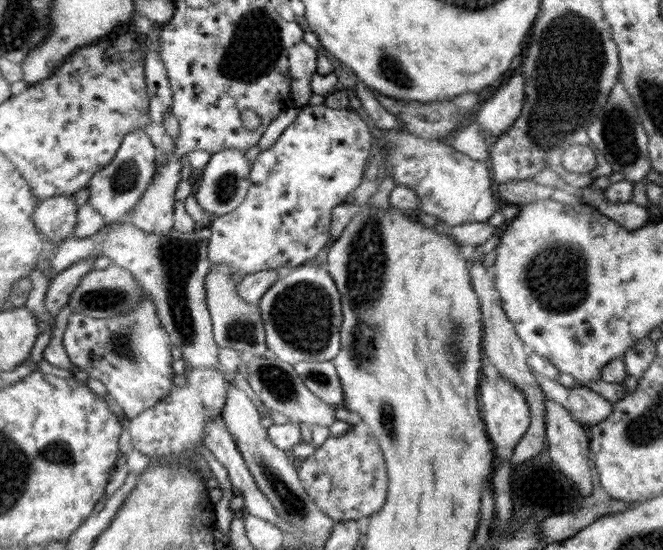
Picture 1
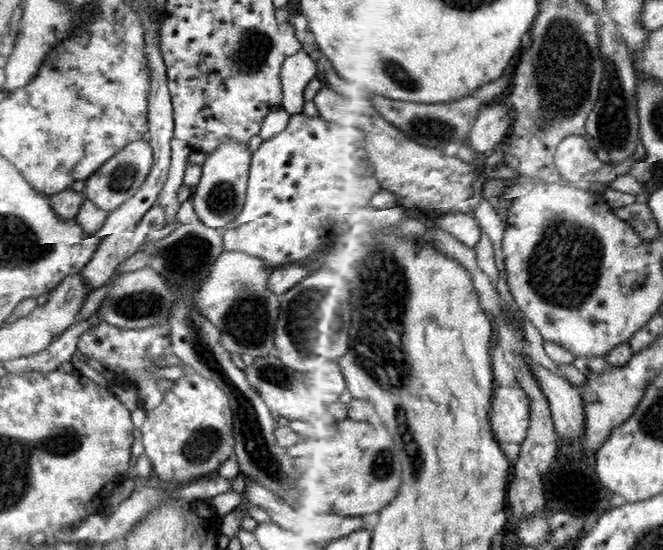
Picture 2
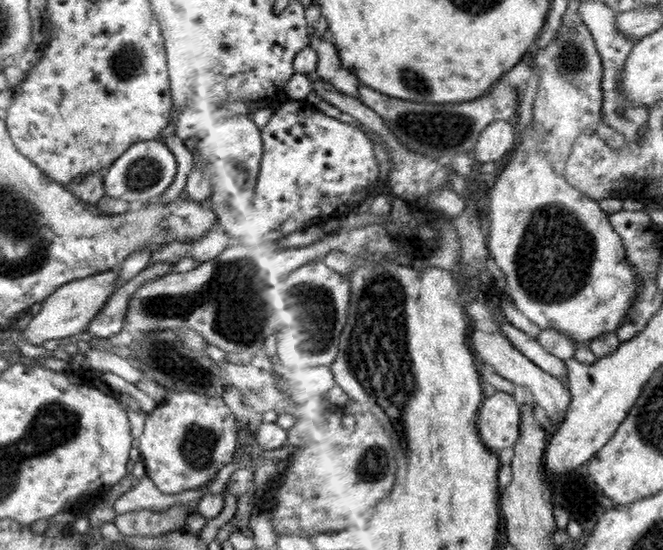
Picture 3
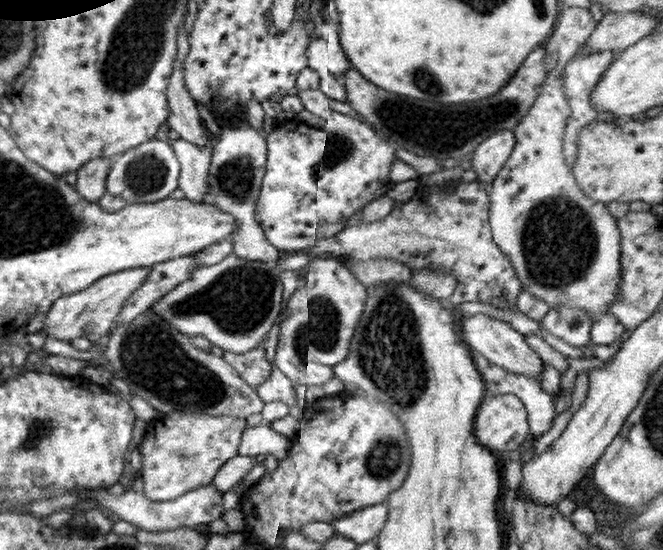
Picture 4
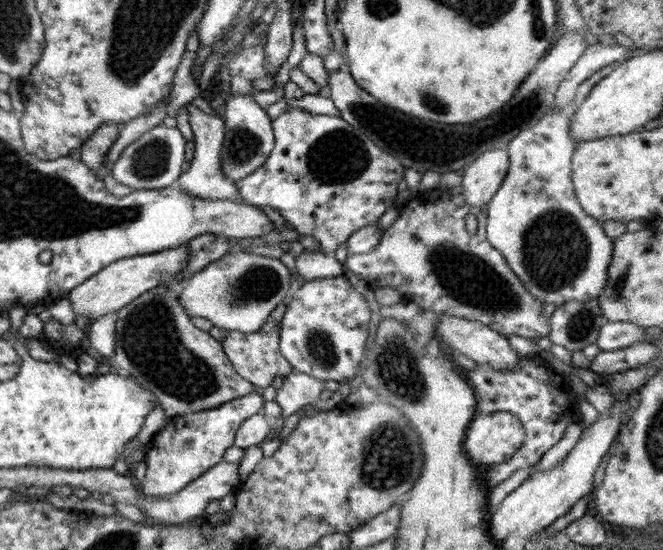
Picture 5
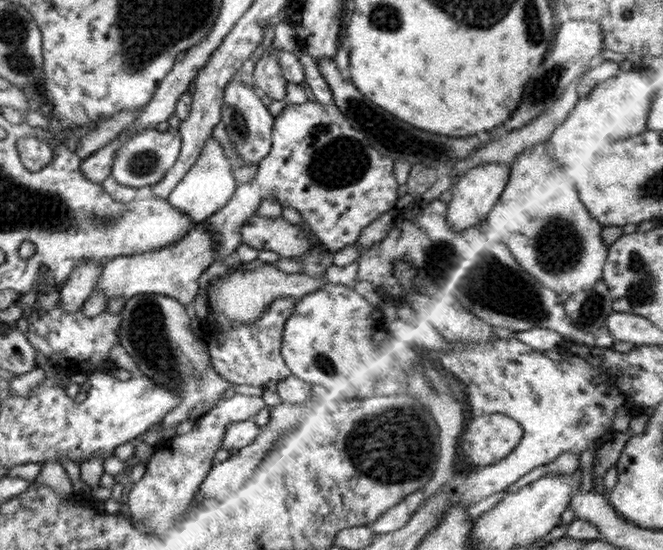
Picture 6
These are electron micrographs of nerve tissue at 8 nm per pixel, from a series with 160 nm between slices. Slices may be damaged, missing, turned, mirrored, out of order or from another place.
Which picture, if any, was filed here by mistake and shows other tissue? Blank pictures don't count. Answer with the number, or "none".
none

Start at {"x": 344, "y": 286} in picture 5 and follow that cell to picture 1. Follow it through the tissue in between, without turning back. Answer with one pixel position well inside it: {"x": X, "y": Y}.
{"x": 302, "y": 314}

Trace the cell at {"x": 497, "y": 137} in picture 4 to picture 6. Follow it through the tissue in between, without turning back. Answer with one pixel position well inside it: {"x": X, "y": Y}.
{"x": 474, "y": 195}

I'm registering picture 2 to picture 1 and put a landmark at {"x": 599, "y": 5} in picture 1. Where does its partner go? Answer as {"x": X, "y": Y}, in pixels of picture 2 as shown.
{"x": 592, "y": 1}

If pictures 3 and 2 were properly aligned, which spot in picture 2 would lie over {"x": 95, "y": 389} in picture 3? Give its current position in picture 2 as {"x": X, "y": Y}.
{"x": 99, "y": 386}

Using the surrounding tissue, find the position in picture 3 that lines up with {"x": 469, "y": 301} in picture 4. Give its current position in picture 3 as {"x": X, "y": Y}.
{"x": 464, "y": 306}

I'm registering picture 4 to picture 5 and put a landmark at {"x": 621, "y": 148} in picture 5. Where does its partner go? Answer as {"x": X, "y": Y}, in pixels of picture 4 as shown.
{"x": 623, "y": 136}

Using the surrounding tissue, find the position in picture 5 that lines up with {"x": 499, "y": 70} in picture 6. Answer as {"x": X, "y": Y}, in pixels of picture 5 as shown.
{"x": 503, "y": 66}

